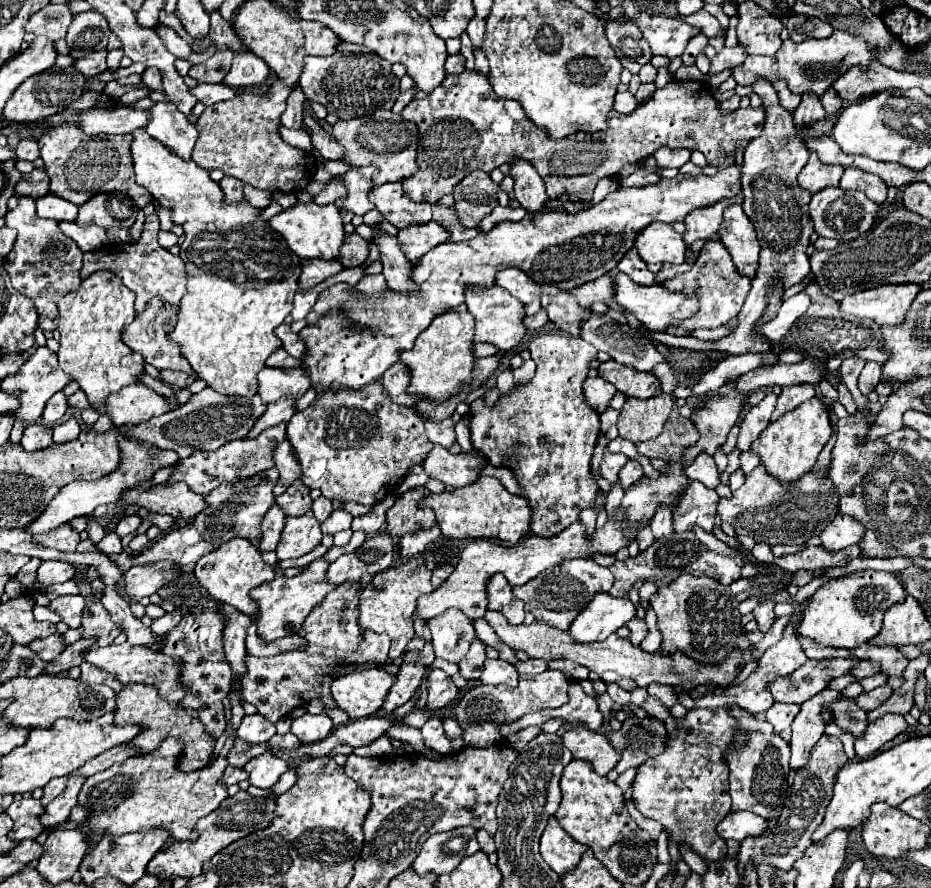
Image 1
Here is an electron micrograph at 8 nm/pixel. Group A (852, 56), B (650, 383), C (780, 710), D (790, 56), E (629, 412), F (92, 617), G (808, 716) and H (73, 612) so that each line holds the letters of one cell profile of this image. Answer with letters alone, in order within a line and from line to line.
A D
B
C
E
F
G
H

